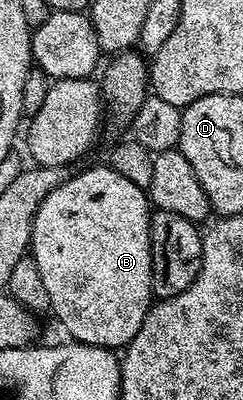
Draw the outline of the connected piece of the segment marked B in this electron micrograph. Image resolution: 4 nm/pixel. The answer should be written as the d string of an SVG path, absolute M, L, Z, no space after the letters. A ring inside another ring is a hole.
M101 163L98 169L85 169L82 173L74 172L37 209L35 223L33 224L33 239L31 242L31 256L33 262L39 267L39 275L43 275L43 287L47 287L49 308L52 316L61 320L61 325L70 334L72 340L82 345L98 345L104 349L114 351L124 350L125 346L135 339L139 327L143 327L143 319L147 315L151 302L154 300L153 284L151 283L151 239L149 238L149 219L151 216L151 202L146 190L135 187L131 179L119 175L119 171L109 168L108 164Z

